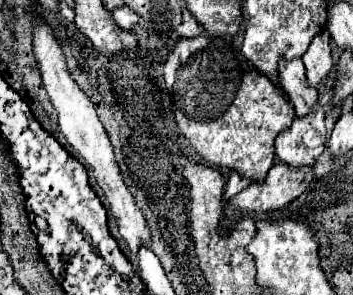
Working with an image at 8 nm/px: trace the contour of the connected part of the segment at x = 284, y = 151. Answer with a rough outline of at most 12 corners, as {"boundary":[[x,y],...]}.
{"boundary":[[316,103],[278,133],[276,155],[292,167],[324,151],[324,109]]}

